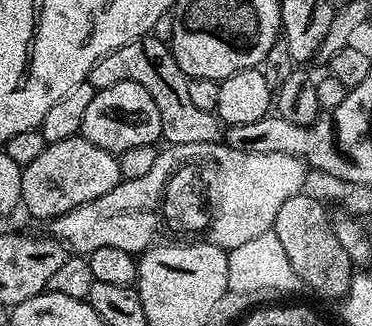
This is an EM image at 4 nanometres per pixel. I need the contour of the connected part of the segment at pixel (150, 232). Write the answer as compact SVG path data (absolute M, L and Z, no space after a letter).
M224 141L195 145L175 143L158 154L155 166L143 177L122 179L111 193L103 193L103 197L52 220L51 235L64 243L72 254L86 257L95 249L104 247L123 249L134 257L140 256L158 242L160 231L169 241L210 243L229 252L273 230L275 213L279 213L283 201L302 194L305 171L306 164L287 153L239 153L239 149L231 149Z

